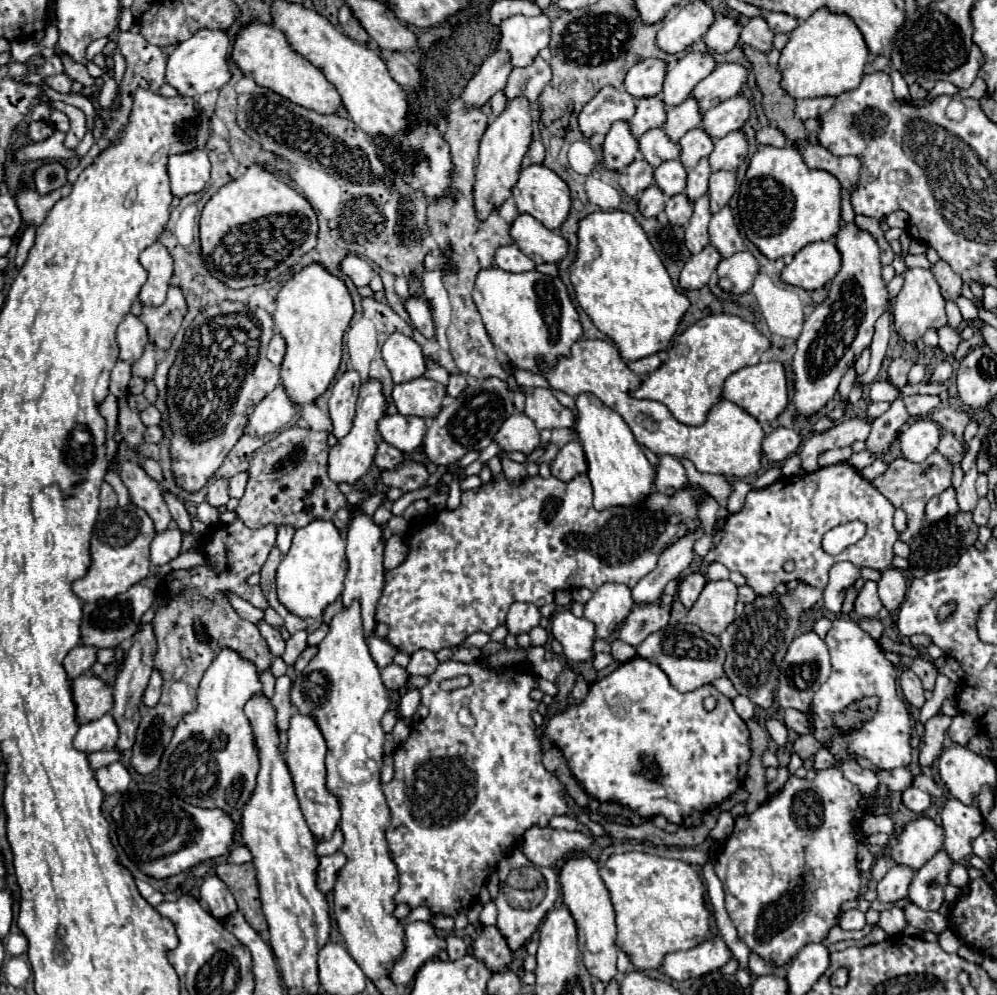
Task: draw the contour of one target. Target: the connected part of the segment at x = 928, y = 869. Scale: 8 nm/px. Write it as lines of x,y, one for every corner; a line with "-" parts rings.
939,850
911,880
909,900
921,910
939,910
943,902
943,888
949,882
947,874
953,868
949,856

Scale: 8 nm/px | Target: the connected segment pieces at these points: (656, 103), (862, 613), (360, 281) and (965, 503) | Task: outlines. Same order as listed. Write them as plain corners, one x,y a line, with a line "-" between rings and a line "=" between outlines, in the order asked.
641,98
637,100
637,110
635,116
629,120
631,134
639,138
645,134
649,128
661,128
665,124
665,106
661,106
659,98
=
865,582
865,586
861,588
857,600
855,600
855,614
859,618
875,618
877,612
883,608
879,594
877,594
877,584
875,582
=
345,256
339,264
339,270
343,276
349,276
355,282
355,286
367,286
373,276
369,262
359,256
=
973,468
969,474
965,474
961,488
957,490
957,502
959,502
959,510
961,512
971,512
977,504
977,492
975,492
975,480
977,480
979,472

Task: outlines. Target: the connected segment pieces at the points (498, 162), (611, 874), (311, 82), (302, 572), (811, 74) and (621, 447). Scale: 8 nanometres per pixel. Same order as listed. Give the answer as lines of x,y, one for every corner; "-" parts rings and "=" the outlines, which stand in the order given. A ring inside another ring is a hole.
515,98
503,110
503,114
487,126
479,144
479,158
475,166
475,184
473,184
473,202
475,202
477,220
481,222
487,220
487,216
511,196
513,182
517,182
521,160
529,150
533,132
535,132
535,122
531,116
529,102
525,102
525,98
=
643,852
613,854
601,868
601,880
609,890
617,916
617,948
629,956
637,970
657,970
667,952
691,950
707,940
705,886
689,864
=
259,20
245,24
233,42
233,60
241,68
241,72
245,76
251,76
259,86
265,86
289,98
291,102
305,106
307,110
317,110
319,114
337,114
337,116
345,112
341,106
341,96
337,94
337,90
333,90
333,84
309,60
293,52
287,44
285,34
281,34
271,24
263,24
=
315,520
295,532
291,548
277,568
277,598
291,614
299,618
319,618
323,610
343,592
347,566
345,540
341,538
341,532
333,522
=
817,10
807,20
797,24
781,50
777,64
781,72
781,88
795,100
839,96
859,86
867,56
869,50
865,40
851,18
845,18
845,14
829,14
829,10
=
575,396
573,430
587,460
587,478
591,480
595,510
605,510
605,506
633,506
633,502
641,502
645,494
655,490
653,464
649,464
649,460
643,456
643,450
635,442
625,420
615,410
609,410
597,396

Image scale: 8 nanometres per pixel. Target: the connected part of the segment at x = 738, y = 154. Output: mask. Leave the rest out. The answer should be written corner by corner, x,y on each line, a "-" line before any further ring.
741,130
727,134
725,138
715,140
715,148
709,154
709,166
711,172
719,172
719,170
729,170
735,172
739,168
739,164
745,160
747,156
747,142

